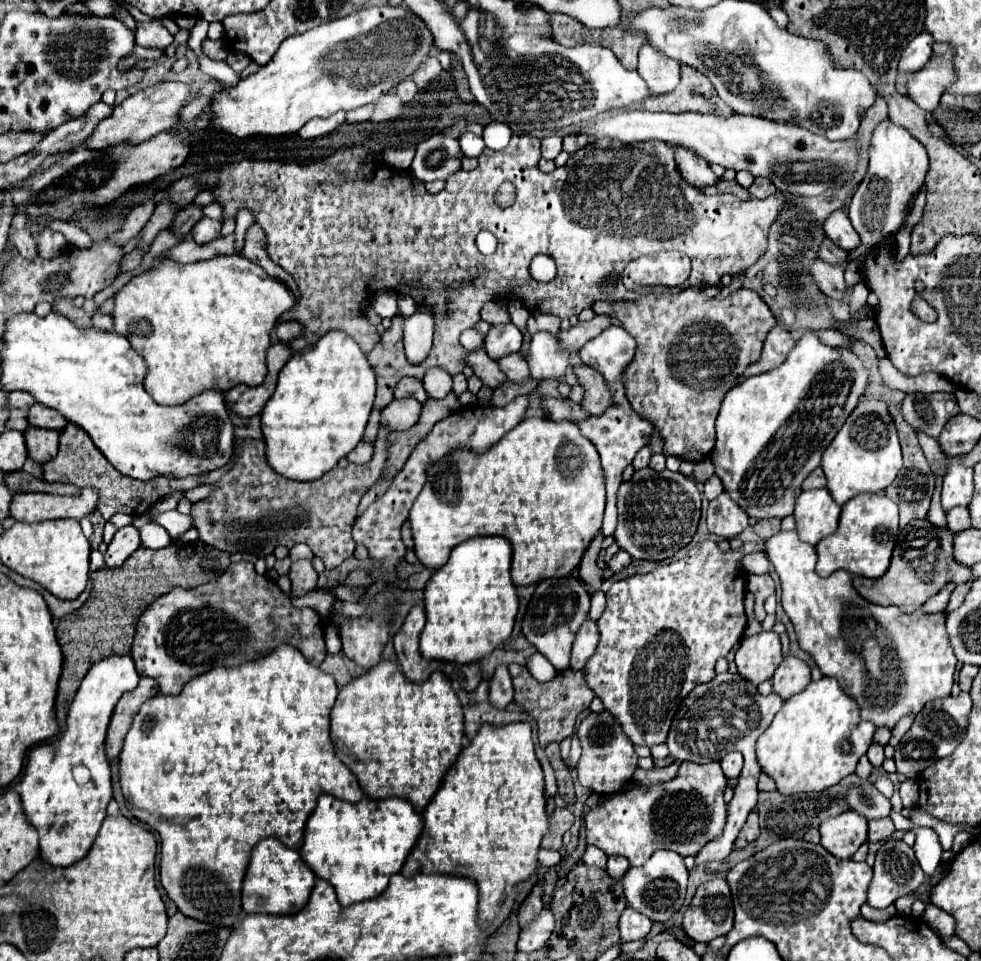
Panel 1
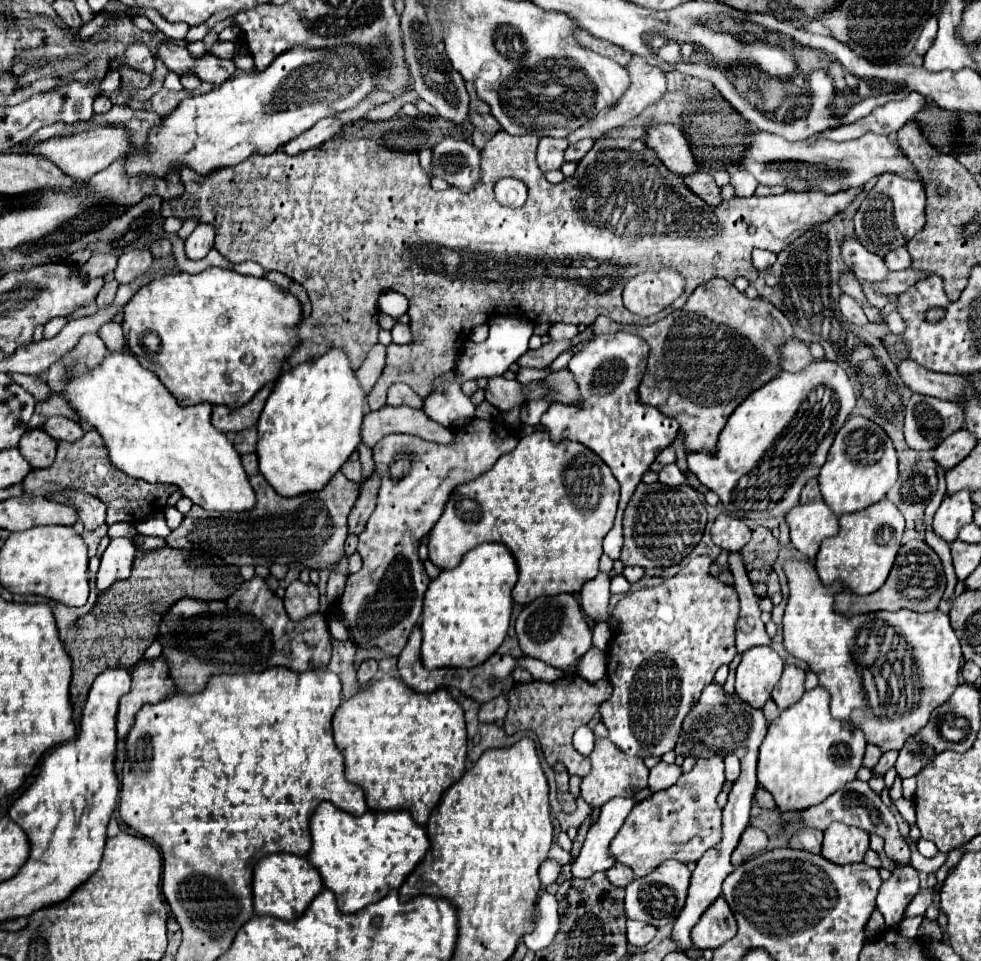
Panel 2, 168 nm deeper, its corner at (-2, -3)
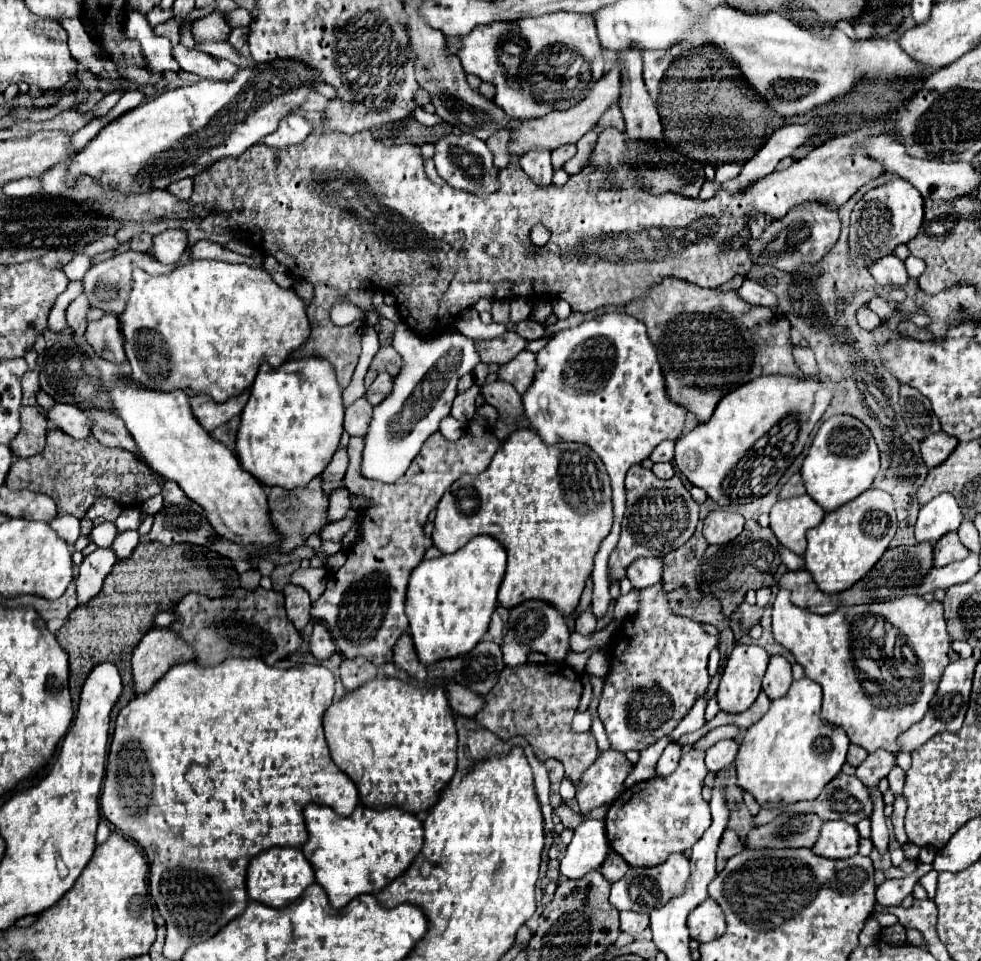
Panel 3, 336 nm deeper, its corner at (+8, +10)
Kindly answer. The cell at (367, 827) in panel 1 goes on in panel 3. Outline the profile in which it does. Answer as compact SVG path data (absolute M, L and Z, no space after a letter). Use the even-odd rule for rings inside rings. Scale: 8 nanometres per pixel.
M308 804L304 820L308 842L302 844L302 852L314 868L316 882L324 886L332 908L342 908L362 894L378 894L408 870L424 842L422 822L400 808L374 810L358 806L352 816L342 818L328 806Z

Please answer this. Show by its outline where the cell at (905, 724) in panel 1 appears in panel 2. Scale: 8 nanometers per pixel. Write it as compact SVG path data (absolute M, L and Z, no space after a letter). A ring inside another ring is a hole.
M888 751L888 753L884 753L884 755L880 757L880 761L878 761L878 765L874 767L874 771L880 773L880 775L884 775L884 773L896 763L896 757L898 757L898 751Z

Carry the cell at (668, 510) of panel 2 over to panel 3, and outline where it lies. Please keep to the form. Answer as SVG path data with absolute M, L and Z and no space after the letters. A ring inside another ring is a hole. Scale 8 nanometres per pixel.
M634 464L626 474L626 496L622 534L608 560L608 576L618 582L626 578L626 566L630 566L630 562L642 556L666 556L668 552L684 546L698 524L698 504L692 500L678 476L660 480L652 470Z

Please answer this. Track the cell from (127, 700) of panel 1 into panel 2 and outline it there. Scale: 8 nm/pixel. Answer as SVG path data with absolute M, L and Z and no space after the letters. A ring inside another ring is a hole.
M162 657L152 661L140 661L132 669L132 691L120 699L118 707L118 739L124 741L130 733L136 713L146 703L158 703L176 693L172 679L168 677L168 667Z

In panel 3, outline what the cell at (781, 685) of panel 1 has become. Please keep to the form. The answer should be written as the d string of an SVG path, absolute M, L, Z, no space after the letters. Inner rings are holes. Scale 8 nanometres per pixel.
M772 656L762 682L762 690L770 700L776 700L788 692L790 684L792 684L790 662L784 656Z

